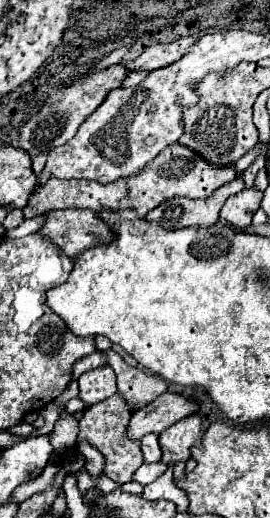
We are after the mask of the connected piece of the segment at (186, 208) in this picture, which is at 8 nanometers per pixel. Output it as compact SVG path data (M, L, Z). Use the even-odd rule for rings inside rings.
M240 177L232 179L230 183L224 183L210 195L210 199L186 199L176 197L168 199L166 203L160 203L154 211L146 215L148 221L156 221L166 229L180 229L180 227L192 227L192 225L212 225L218 221L218 213L222 209L222 203L244 189L244 181Z

